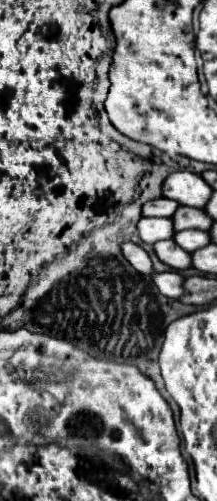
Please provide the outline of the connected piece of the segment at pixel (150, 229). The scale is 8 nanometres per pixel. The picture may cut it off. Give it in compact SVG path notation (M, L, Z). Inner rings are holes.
M142 218L138 222L138 234L140 238L150 238L142 242L156 244L160 240L168 240L174 236L174 222L172 218Z

